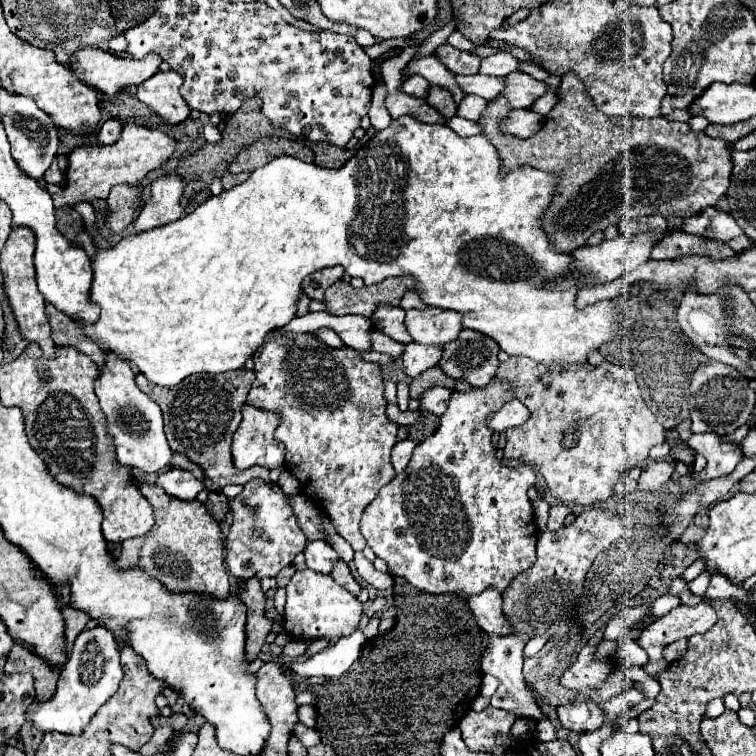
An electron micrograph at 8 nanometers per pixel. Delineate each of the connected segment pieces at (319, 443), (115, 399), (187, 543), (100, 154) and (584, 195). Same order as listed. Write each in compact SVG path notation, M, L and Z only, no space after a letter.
M281 330L271 332L259 354L255 354L255 382L249 390L247 404L277 412L281 422L275 430L275 440L283 442L287 448L287 468L299 480L301 494L317 502L317 506L329 516L335 532L351 544L353 550L365 548L365 538L359 530L359 520L367 504L379 494L379 490L389 484L395 476L389 452L395 446L397 424L385 416L385 392L381 366L361 358L357 350L351 348L329 348L311 334L289 334L289 340L271 340L273 336L283 336Z
M103 348L103 352L107 360L103 368L99 370L99 378L95 380L95 394L107 418L107 432L115 442L117 460L123 466L139 468L147 474L169 466L173 452L163 432L163 416L161 416L159 404L137 388L135 372L131 370L125 358L121 358L119 354L113 354L109 348Z
M137 482L141 494L149 500L155 510L155 526L145 536L125 540L121 544L121 554L117 564L121 568L141 566L151 576L159 578L167 588L175 592L203 592L217 598L229 596L229 576L223 564L223 542L221 542L221 526L211 518L205 504L199 500L179 500L155 484Z
M125 124L121 140L111 144L111 146L79 146L69 154L69 168L67 168L67 182L63 186L63 190L59 194L53 194L53 202L55 208L73 208L79 202L93 202L93 200L107 200L109 192L113 186L117 184L127 184L127 186L135 186L141 180L147 178L149 172L161 168L175 152L175 140L171 136L167 136L161 130L151 130L139 124Z
M575 74L563 76L557 92L557 104L547 114L541 130L535 136L521 140L501 134L499 122L507 114L509 108L505 98L495 98L487 102L487 114L481 120L483 134L499 152L499 158L503 162L503 174L521 166L531 166L557 176L557 186L553 188L549 208L543 212L541 222L551 246L559 252L573 252L575 248L585 246L591 234L595 234L597 230L605 230L609 224L617 224L621 220L633 220L649 214L661 214L665 218L695 216L705 208L715 206L729 186L731 156L729 146L723 140L707 138L705 132L693 132L687 122L665 120L665 116L605 116L595 108L591 98L587 98L587 92L583 90L583 84L579 82L579 78L575 78Z

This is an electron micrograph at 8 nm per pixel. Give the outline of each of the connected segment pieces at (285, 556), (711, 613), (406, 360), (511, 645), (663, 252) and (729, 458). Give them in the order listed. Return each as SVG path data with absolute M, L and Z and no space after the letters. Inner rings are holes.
M255 478L245 484L245 490L229 504L229 512L233 512L233 524L225 540L225 560L227 568L235 578L249 580L251 576L255 578L265 578L265 576L277 576L283 566L293 564L293 558L303 552L307 538L303 530L297 524L297 516L293 512L293 506L287 498L287 494L281 490L281 486L271 486L261 478Z
M699 602L699 606L693 608L677 606L669 614L651 622L637 638L637 644L647 652L650 661L643 667L644 670L651 677L663 672L667 668L667 663L663 663L665 646L679 638L691 638L695 634L707 632L715 618L715 610L711 610L711 606L705 602Z
M407 344L407 350L403 354L403 370L407 376L417 378L425 370L437 366L441 360L441 350L435 346L423 346L423 344Z
M487 634L487 654L483 656L481 670L499 680L499 688L491 698L493 708L507 710L507 712L515 714L517 718L531 718L531 720L539 722L539 720L545 720L547 716L541 710L541 706L537 702L537 696L525 684L523 672L521 672L523 670L523 648L529 640L531 640L529 634L511 634L509 638L491 638L491 634Z
M673 232L653 246L649 258L651 260L675 260L681 256L691 256L691 254L711 256L711 258L729 258L735 252L729 246L713 242L713 240L691 236L685 232Z
M691 434L687 438L687 444L689 448L693 448L695 452L707 458L707 466L701 472L691 472L691 478L697 482L713 480L713 478L729 474L743 458L739 444L721 442L717 434Z

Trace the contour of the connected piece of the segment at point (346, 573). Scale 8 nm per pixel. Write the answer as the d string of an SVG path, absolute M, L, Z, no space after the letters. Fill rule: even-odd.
M339 560L339 566L335 566L335 570L333 570L331 576L333 576L333 580L335 580L339 586L343 586L345 590L349 590L353 596L359 596L361 586L355 582L349 566L347 566L343 560Z

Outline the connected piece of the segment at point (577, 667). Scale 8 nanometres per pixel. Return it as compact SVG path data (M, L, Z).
M589 644L581 648L577 662L575 662L569 670L565 670L565 674L561 676L561 684L563 684L565 688L573 688L573 690L599 688L599 686L605 682L613 660L595 662L595 660L593 660L595 648L597 648L597 646L589 646Z

